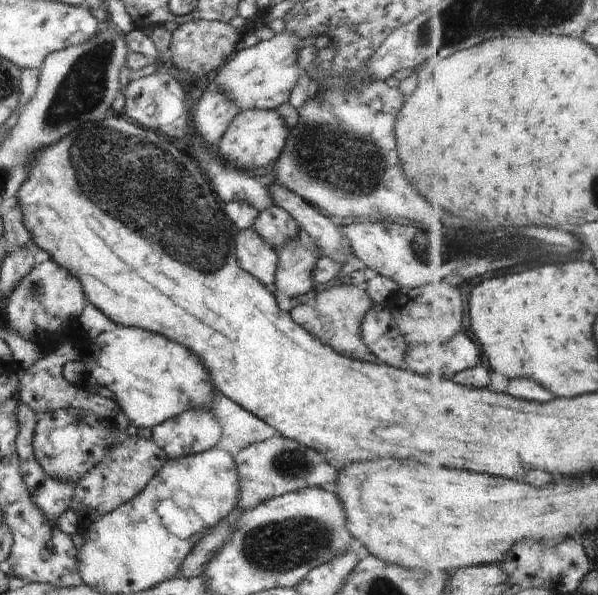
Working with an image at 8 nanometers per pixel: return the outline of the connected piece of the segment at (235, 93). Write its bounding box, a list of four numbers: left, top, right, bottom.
[211,33,301,111]

